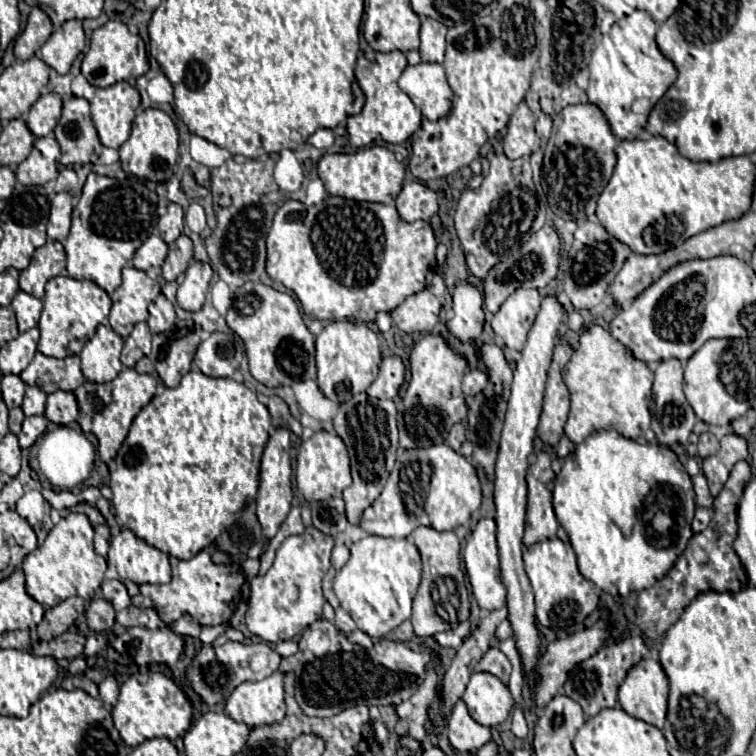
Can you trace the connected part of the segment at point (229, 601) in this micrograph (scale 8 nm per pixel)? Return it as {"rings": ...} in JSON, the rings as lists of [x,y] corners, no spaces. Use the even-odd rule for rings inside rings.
{"rings":[[[210,548],[200,550],[190,560],[170,558],[172,580],[168,584],[142,584],[140,594],[148,596],[156,604],[156,612],[164,624],[174,624],[184,614],[190,614],[196,624],[218,626],[228,624],[238,602],[240,586],[244,584],[244,574],[240,566],[218,566],[210,560]]]}

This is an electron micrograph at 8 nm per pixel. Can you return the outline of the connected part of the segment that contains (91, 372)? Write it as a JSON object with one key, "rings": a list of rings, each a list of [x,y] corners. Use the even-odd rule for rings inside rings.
{"rings":[[[98,326],[94,338],[80,352],[84,378],[94,384],[112,382],[122,370],[122,348],[124,340],[112,328]]]}

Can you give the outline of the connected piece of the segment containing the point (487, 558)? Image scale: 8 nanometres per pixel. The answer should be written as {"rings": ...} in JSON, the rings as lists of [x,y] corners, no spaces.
{"rings":[[[482,518],[474,532],[470,532],[466,548],[462,552],[466,572],[472,584],[472,596],[476,598],[478,606],[492,612],[506,606],[506,586],[502,584],[500,576],[500,560],[498,560],[498,544],[496,544],[496,522],[492,518]]]}

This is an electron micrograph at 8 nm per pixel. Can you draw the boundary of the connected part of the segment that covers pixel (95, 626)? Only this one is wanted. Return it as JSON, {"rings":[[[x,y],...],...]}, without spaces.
{"rings":[[[94,598],[86,610],[88,628],[92,632],[106,632],[114,626],[114,608],[104,598]]]}

